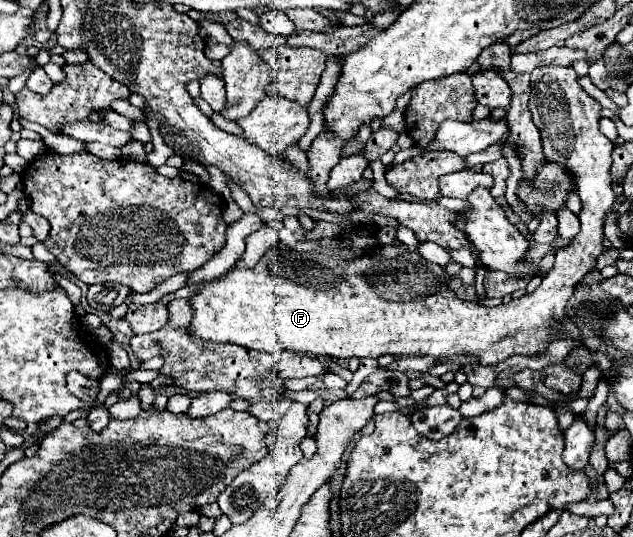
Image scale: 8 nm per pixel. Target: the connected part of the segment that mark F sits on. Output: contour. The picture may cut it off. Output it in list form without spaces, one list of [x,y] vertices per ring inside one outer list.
[[[536,67],[532,73],[530,73],[530,85],[532,85],[532,93],[530,93],[530,101],[528,101],[528,109],[532,113],[532,121],[534,125],[540,129],[540,137],[542,137],[542,149],[544,149],[544,155],[546,159],[550,161],[558,161],[562,165],[566,165],[570,169],[570,173],[576,177],[576,193],[580,195],[582,203],[584,203],[584,209],[580,211],[580,223],[582,223],[582,229],[580,233],[574,237],[574,245],[570,245],[570,249],[562,249],[556,253],[556,263],[554,263],[554,269],[550,273],[544,275],[540,287],[534,291],[534,293],[526,293],[522,295],[520,299],[512,299],[510,303],[502,303],[498,307],[484,307],[480,303],[474,303],[474,301],[464,301],[460,297],[456,297],[450,287],[448,287],[448,277],[444,273],[444,269],[440,265],[432,265],[428,261],[424,261],[416,251],[402,251],[398,247],[382,247],[378,251],[372,251],[372,253],[366,253],[362,257],[356,257],[356,259],[350,259],[350,261],[344,261],[344,259],[334,259],[334,257],[320,257],[320,259],[306,259],[302,253],[296,253],[288,247],[280,247],[280,245],[274,245],[252,269],[238,269],[238,267],[232,267],[222,279],[216,279],[216,281],[210,281],[206,285],[200,287],[200,291],[192,297],[188,297],[190,301],[190,307],[192,307],[192,321],[188,325],[188,333],[194,337],[194,341],[198,345],[206,345],[206,343],[232,343],[232,345],[240,345],[240,347],[246,347],[246,349],[254,349],[254,351],[264,351],[264,353],[276,353],[276,351],[296,351],[296,353],[308,353],[312,357],[332,357],[332,359],[340,359],[340,357],[380,357],[380,355],[394,355],[394,357],[424,357],[424,355],[454,355],[458,351],[466,351],[474,357],[480,359],[482,365],[496,365],[500,361],[504,361],[506,357],[510,355],[536,355],[540,351],[544,351],[548,347],[550,341],[554,341],[550,335],[554,333],[564,333],[560,339],[564,337],[574,337],[574,339],[582,339],[582,333],[578,329],[576,323],[572,321],[562,321],[562,313],[566,313],[566,305],[568,305],[568,297],[574,295],[574,287],[590,273],[596,269],[596,259],[602,255],[602,221],[608,213],[608,209],[614,205],[614,193],[612,193],[612,185],[610,185],[610,165],[612,165],[612,149],[614,149],[614,143],[608,141],[606,135],[600,133],[600,109],[602,105],[598,101],[594,101],[580,85],[578,85],[578,75],[572,67]]]

